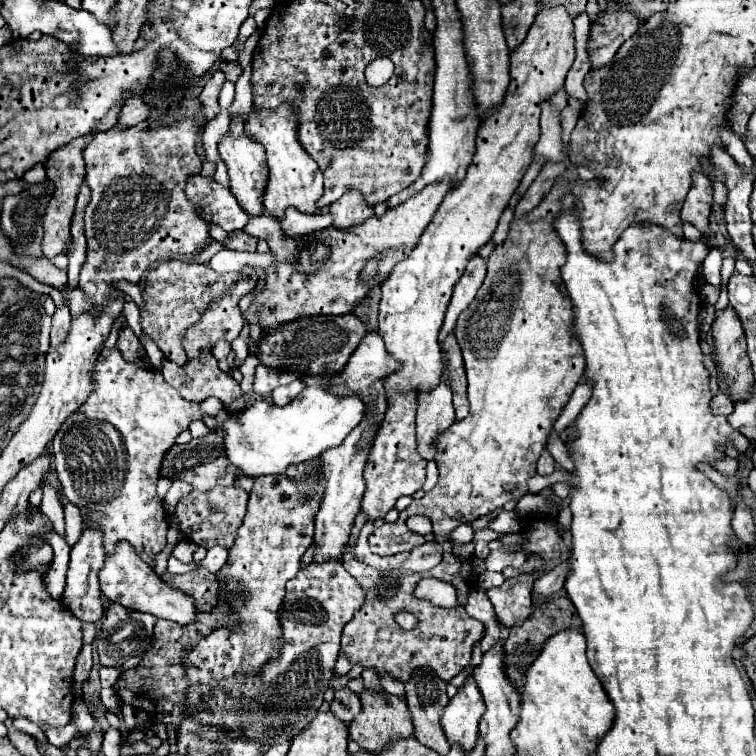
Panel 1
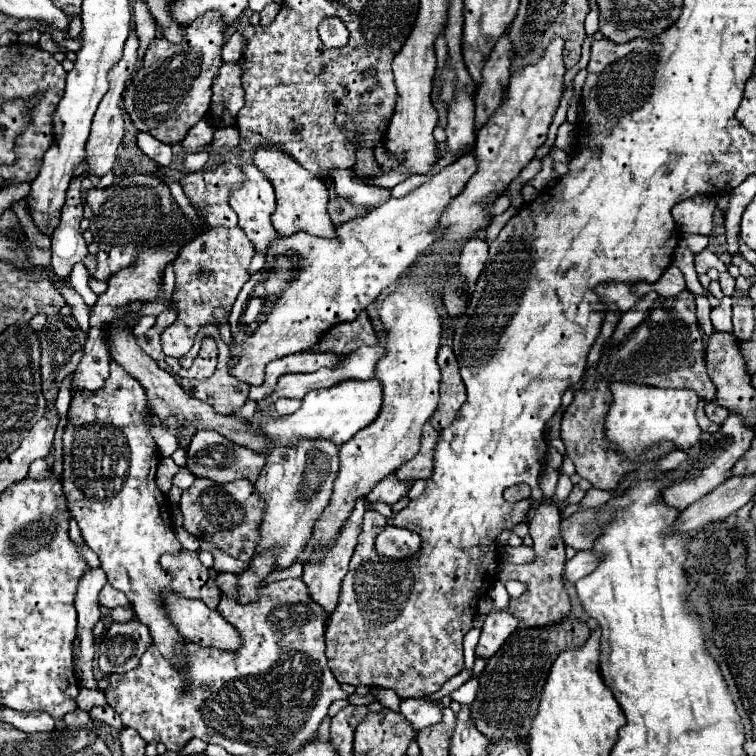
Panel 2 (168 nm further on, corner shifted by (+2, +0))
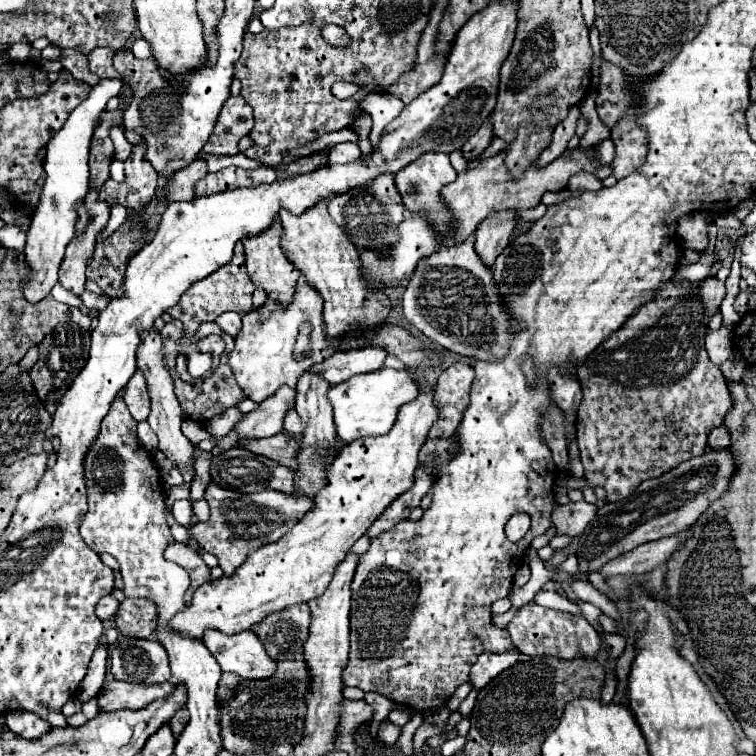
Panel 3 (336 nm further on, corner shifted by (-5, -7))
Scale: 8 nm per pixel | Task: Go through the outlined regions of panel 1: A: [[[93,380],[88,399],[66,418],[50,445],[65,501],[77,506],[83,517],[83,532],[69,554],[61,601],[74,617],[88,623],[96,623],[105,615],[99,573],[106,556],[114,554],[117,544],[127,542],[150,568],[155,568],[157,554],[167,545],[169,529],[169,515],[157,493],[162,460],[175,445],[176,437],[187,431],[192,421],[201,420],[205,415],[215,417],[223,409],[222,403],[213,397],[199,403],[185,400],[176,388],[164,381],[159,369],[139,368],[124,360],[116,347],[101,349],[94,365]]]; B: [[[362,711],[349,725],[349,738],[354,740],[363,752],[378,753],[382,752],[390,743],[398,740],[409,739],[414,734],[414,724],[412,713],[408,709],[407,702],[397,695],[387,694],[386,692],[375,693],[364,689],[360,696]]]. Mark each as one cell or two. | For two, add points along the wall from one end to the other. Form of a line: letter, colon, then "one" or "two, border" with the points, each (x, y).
A: two, border (83, 529), (94, 524), (101, 531), (101, 544), (103, 551), (107, 555)
B: one

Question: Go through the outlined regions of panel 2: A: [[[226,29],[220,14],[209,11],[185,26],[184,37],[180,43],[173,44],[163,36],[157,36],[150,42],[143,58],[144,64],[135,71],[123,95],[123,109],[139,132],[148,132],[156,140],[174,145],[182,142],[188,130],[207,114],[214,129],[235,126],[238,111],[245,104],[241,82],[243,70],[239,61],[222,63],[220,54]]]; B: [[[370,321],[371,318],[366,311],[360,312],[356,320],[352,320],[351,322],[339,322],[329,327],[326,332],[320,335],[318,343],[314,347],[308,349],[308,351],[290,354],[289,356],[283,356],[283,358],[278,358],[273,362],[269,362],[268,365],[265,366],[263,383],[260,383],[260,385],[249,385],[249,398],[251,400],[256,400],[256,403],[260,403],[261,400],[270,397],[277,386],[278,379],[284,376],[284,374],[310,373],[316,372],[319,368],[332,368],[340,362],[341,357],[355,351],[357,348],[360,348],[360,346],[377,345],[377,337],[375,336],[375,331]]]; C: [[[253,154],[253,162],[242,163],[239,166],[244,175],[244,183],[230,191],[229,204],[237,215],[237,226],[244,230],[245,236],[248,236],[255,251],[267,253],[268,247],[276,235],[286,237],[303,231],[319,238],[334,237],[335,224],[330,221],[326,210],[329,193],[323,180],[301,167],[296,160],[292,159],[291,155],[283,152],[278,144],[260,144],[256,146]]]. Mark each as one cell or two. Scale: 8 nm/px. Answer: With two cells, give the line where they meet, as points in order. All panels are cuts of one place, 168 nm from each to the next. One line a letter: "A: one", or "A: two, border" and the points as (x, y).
A: two, border (222, 63), (217, 68), (211, 82), (208, 113)
B: two, border (309, 350), (329, 351), (340, 357)
C: two, border (252, 163), (263, 173), (273, 187), (275, 207), (270, 214), (270, 220), (277, 234)

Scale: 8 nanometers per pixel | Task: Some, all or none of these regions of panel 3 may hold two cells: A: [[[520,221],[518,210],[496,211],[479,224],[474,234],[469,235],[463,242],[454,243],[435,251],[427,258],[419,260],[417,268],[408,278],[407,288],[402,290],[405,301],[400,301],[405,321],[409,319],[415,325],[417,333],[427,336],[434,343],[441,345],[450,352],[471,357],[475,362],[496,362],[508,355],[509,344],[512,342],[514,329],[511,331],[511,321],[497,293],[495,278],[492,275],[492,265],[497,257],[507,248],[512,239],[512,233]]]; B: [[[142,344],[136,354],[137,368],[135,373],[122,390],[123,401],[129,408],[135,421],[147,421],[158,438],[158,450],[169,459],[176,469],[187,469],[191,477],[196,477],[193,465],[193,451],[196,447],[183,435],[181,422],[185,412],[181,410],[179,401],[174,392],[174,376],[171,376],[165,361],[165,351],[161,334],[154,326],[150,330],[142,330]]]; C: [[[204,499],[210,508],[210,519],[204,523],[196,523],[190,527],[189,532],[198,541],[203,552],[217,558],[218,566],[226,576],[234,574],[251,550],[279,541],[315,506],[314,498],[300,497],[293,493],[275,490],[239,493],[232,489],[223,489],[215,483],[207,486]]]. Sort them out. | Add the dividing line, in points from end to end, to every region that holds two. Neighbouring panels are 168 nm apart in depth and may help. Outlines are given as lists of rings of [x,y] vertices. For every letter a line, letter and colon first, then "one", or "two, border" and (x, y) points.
A: two, border (475, 234), (473, 248), (478, 256), (491, 267)
B: two, border (137, 368), (145, 379), (149, 396), (149, 412), (146, 420)
C: one

